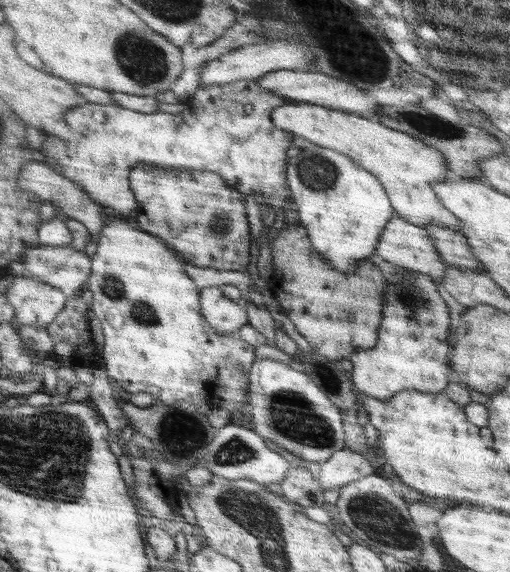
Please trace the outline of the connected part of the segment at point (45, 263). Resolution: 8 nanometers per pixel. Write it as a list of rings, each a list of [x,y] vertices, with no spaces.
[[[39,246],[27,249],[22,265],[28,277],[59,287],[67,299],[80,295],[91,276],[91,250],[79,251],[72,246]]]

